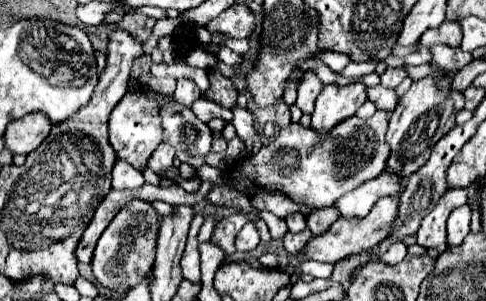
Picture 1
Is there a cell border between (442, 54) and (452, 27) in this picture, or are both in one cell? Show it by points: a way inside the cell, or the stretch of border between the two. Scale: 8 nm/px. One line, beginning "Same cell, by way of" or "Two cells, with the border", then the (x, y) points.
Two cells, with the border (431, 48), (435, 47), (436, 45), (449, 45), (450, 47), (460, 46)

